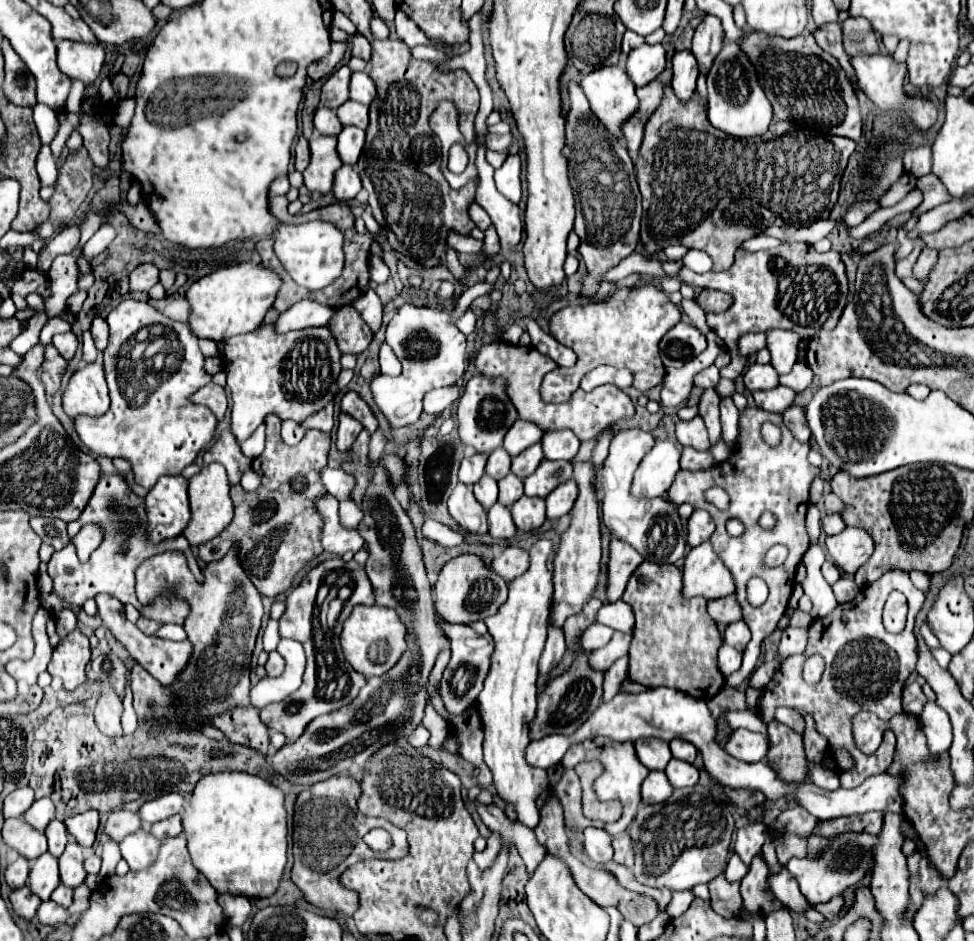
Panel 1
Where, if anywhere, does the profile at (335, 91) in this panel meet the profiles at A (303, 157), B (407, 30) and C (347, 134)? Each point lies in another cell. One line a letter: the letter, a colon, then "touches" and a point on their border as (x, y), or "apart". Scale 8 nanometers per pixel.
A: apart
B: apart
C: apart

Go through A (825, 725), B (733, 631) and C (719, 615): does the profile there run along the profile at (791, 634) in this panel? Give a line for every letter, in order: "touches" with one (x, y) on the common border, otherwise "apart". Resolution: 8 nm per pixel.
A: touches (804, 648)
B: apart
C: apart

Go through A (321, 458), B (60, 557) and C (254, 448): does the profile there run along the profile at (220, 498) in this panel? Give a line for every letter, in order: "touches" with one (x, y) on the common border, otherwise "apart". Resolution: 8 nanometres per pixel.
A: touches (228, 524)
B: touches (187, 539)
C: apart

